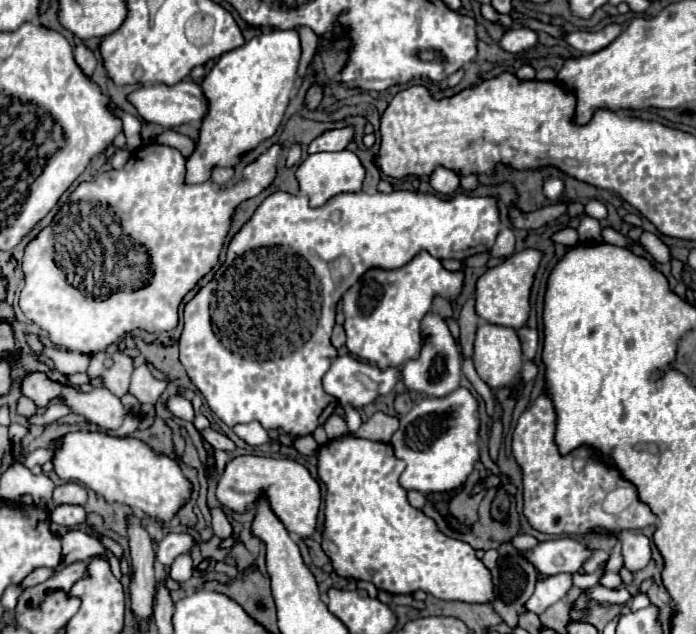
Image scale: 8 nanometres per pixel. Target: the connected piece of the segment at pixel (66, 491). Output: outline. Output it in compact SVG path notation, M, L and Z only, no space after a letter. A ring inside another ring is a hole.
M65 482L63 486L57 486L53 492L55 504L85 504L87 502L87 490L85 486L77 482Z

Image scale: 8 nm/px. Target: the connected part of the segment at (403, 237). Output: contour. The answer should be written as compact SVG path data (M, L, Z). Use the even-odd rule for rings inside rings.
M397 190L397 192L391 192L391 194L353 192L353 194L337 194L337 198L331 198L325 206L311 208L305 194L293 196L289 192L273 192L271 196L267 196L261 202L261 206L245 222L245 226L231 238L229 248L227 248L227 258L225 258L223 266L215 272L215 278L209 284L205 284L193 296L193 300L189 300L185 304L183 334L179 338L179 360L181 360L183 368L187 370L191 382L201 390L201 394L207 400L211 412L215 416L219 416L227 426L257 420L265 430L281 428L285 434L291 434L291 436L311 434L323 422L323 420L319 420L323 410L327 408L327 416L329 416L333 412L335 404L337 404L337 400L323 390L321 378L329 370L331 362L337 358L337 350L331 344L331 330L335 326L335 306L341 300L341 286L343 286L343 294L345 294L345 290L349 290L349 286L353 286L361 278L361 274L365 274L365 270L371 270L373 266L383 268L383 270L401 268L403 264L407 264L421 250L427 250L431 256L435 256L439 260L445 260L445 258L465 260L473 254L491 250L497 232L499 232L499 212L497 212L497 206L495 206L495 198L477 198L477 196L471 196L471 194L457 194L453 200L445 202L445 200L435 198L433 194L419 194L419 192L407 192L407 190ZM341 256L345 256L351 262L351 274L347 278L345 276L341 278L337 274L337 270L333 268L335 260L341 258Z

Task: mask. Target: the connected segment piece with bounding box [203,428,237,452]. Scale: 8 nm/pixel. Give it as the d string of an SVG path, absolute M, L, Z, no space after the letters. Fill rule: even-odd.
M207 428L207 430L203 430L203 438L215 448L215 450L225 450L225 452L233 452L237 446L235 446L235 442L229 438L229 436L225 436L225 434L221 434L221 432L215 432L213 428Z

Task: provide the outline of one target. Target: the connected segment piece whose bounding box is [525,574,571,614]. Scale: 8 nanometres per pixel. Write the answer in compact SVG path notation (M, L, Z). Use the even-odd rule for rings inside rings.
M555 574L547 580L541 580L541 582L537 582L533 596L525 602L525 610L543 614L551 604L561 600L569 588L571 588L569 574Z

